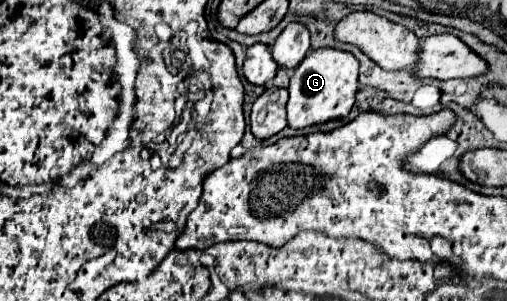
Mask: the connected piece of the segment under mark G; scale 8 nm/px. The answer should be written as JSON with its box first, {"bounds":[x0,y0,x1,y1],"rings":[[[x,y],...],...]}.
{"bounds":[287,48,359,128],"rings":[[[317,48],[309,50],[305,60],[295,68],[289,84],[287,102],[287,122],[291,128],[305,128],[311,124],[321,124],[331,118],[343,118],[351,112],[355,104],[355,94],[359,76],[359,60],[345,50],[337,48]]]}

